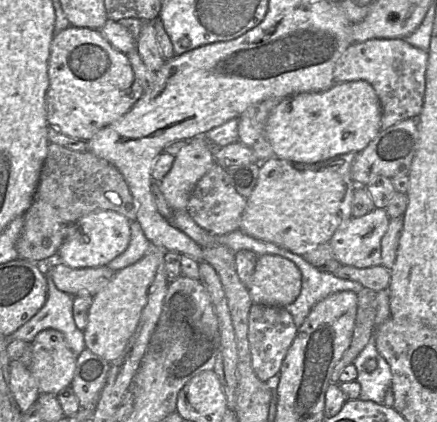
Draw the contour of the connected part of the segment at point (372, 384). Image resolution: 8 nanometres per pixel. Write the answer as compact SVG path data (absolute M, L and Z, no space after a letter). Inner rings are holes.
M374 334L364 349L354 359L353 364L357 369L356 381L361 386L359 398L383 404L386 392L391 387L392 374L389 364L377 351ZM371 358L376 359L377 368L368 373L364 368L364 364L366 360Z

